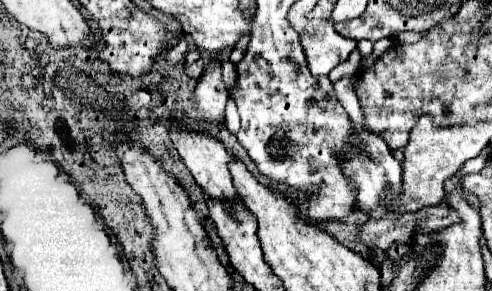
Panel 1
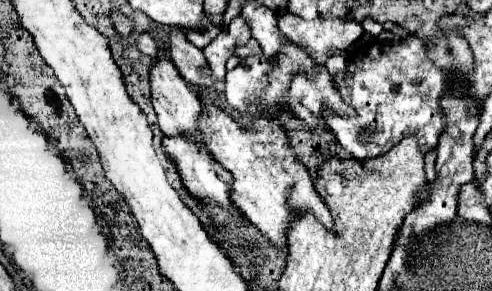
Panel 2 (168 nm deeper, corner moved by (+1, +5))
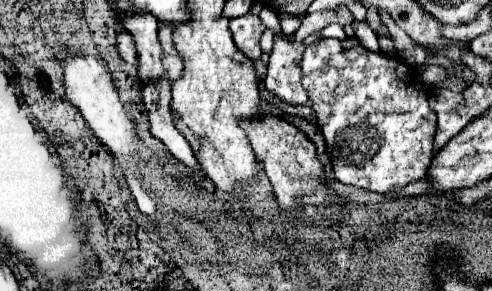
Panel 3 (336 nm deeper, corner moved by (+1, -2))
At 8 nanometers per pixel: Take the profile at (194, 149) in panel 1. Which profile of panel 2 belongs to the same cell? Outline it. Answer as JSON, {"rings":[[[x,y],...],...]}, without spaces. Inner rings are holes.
{"rings":[[[162,53],[158,63],[152,67],[152,71],[150,71],[150,89],[152,89],[152,105],[154,105],[154,111],[158,115],[158,125],[160,125],[162,133],[168,135],[168,137],[186,135],[186,137],[192,137],[192,139],[196,139],[198,143],[202,143],[206,147],[204,133],[198,127],[200,117],[202,117],[202,103],[200,103],[198,95],[190,89],[190,85],[180,77],[180,73],[174,67],[168,53]]]}

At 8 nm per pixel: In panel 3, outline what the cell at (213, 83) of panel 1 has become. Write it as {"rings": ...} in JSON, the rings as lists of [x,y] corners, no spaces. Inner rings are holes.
{"rings":[[[246,14],[246,16],[230,20],[230,32],[234,36],[234,42],[236,42],[238,50],[242,50],[244,56],[248,56],[250,60],[260,58],[260,54],[262,54],[260,36],[264,30],[266,30],[266,26],[260,22],[260,18],[256,14]]]}

